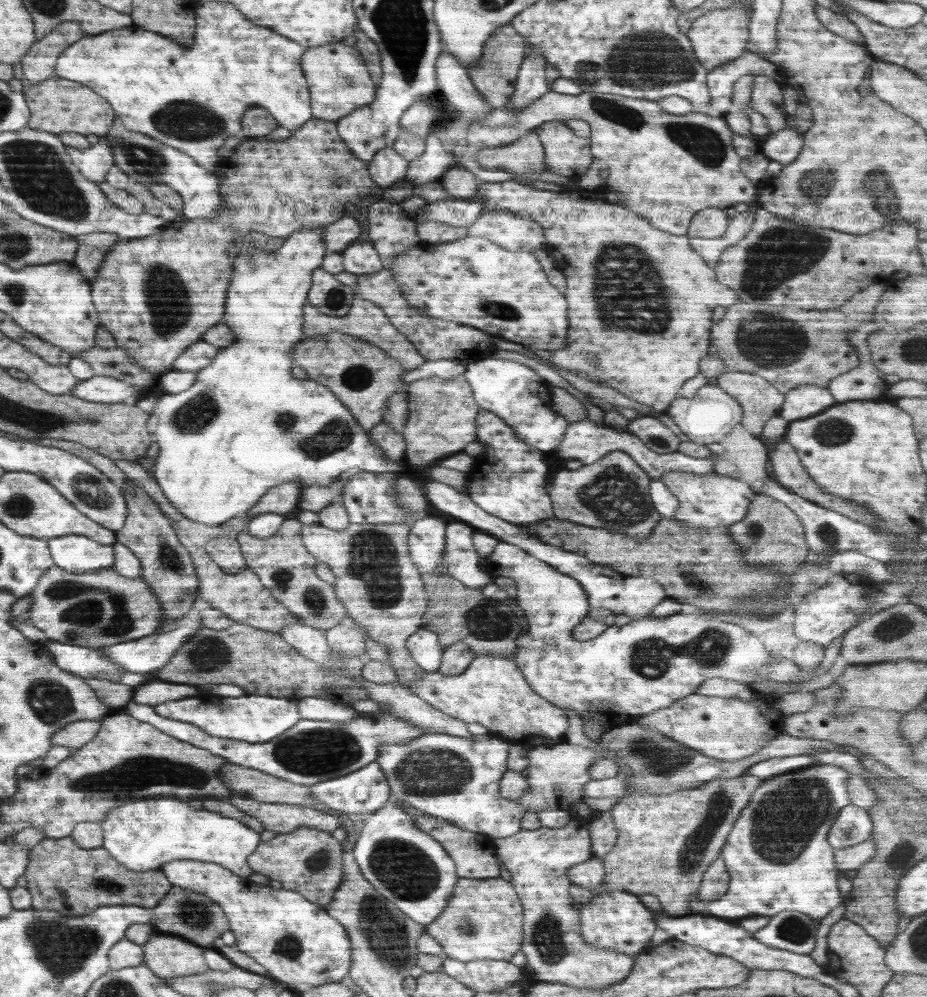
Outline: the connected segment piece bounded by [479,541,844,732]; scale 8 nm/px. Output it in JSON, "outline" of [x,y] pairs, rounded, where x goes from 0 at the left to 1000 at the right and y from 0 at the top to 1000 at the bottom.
{"outline":[[[538,543],[533,554],[517,563],[517,568],[532,579],[552,580],[557,584],[557,605],[565,613],[564,618],[569,620],[570,630],[567,633],[563,632],[557,639],[557,653],[546,659],[557,666],[557,670],[567,680],[570,688],[593,706],[606,712],[621,714],[628,720],[628,724],[641,722],[641,726],[645,726],[653,734],[671,725],[683,724],[690,718],[725,708],[727,703],[742,696],[749,696],[751,690],[766,680],[783,680],[810,690],[816,688],[817,683],[821,683],[818,680],[828,681],[837,686],[859,686],[859,684],[880,680],[889,676],[889,670],[898,666],[899,660],[906,656],[906,649],[908,649],[910,635],[890,652],[887,665],[872,675],[865,673],[863,667],[857,666],[854,662],[848,662],[841,656],[826,652],[814,637],[806,634],[798,627],[764,622],[753,616],[737,615],[725,616],[718,620],[699,618],[684,621],[672,628],[662,626],[656,629],[656,632],[652,632],[647,638],[626,643],[617,639],[617,632],[633,619],[636,607],[634,607],[634,595],[622,582],[602,573],[593,566],[580,562],[574,556],[565,554],[563,550],[544,543]]]}

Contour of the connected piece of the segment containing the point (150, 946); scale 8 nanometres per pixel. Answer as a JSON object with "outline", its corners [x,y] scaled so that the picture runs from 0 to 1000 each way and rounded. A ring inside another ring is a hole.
{"outline":[[[167,936],[153,951],[154,967],[174,982],[210,978],[225,972],[217,949],[190,938]]]}

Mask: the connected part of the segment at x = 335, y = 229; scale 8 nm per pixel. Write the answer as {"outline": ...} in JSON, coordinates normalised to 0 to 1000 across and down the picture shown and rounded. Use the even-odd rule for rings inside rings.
{"outline":[[[371,216],[369,220],[356,224],[350,229],[350,246],[352,246],[353,256],[368,254],[381,242],[387,239],[391,229],[385,218]]]}

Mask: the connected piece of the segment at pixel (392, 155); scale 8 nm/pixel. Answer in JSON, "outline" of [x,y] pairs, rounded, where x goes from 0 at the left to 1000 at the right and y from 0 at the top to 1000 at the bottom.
{"outline":[[[423,147],[410,149],[396,164],[399,179],[412,189],[438,180],[439,174],[435,170],[435,162]]]}

